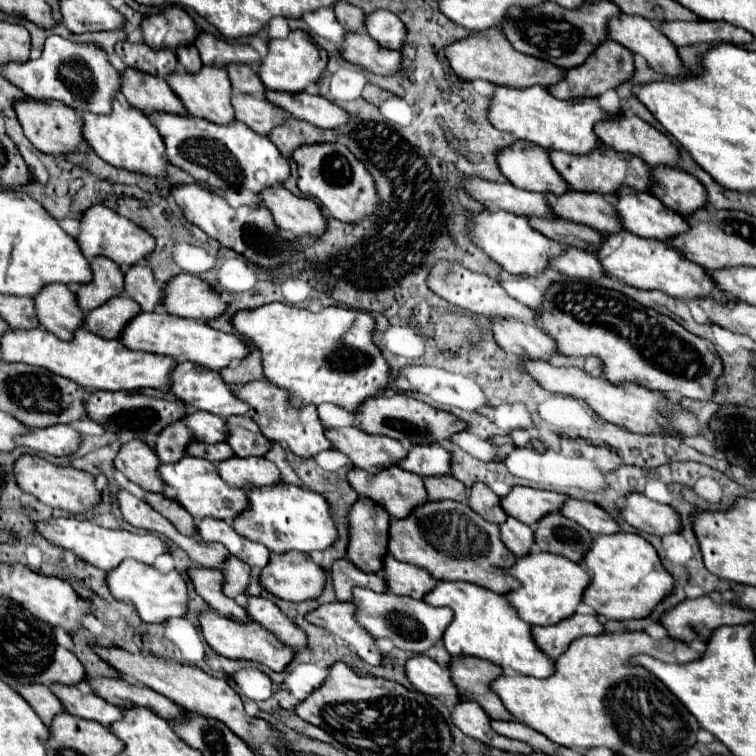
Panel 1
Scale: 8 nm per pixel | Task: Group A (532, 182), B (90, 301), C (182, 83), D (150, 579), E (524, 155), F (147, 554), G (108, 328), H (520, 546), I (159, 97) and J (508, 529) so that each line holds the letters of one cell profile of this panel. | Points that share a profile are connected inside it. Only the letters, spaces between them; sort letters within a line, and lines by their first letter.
A E
B
C
D
F
G
H J
I

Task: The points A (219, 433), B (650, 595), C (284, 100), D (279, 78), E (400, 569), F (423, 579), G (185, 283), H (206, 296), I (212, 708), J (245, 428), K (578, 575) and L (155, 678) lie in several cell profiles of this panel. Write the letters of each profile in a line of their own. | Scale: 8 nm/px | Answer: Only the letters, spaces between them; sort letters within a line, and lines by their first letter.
A
B
C
D
E F
G H
I L
J
K

